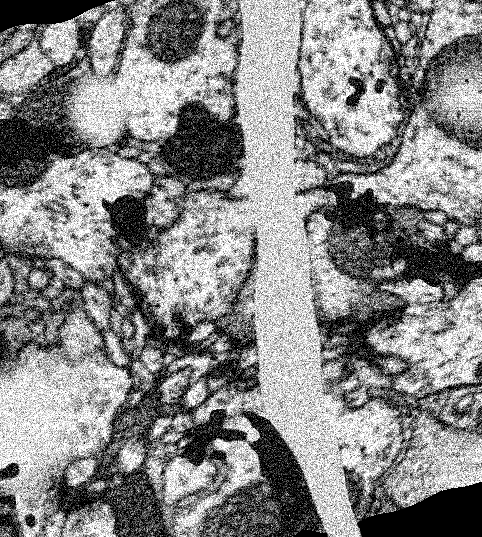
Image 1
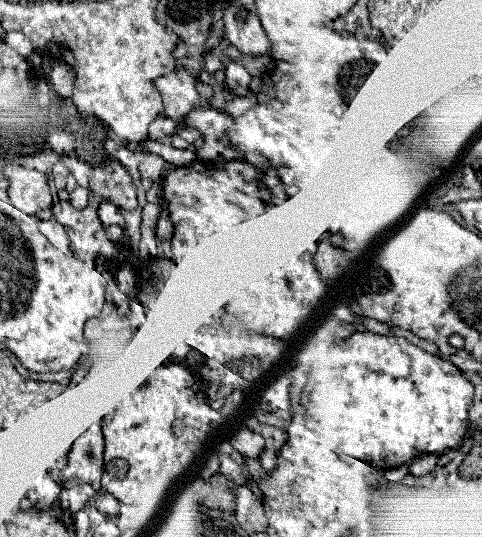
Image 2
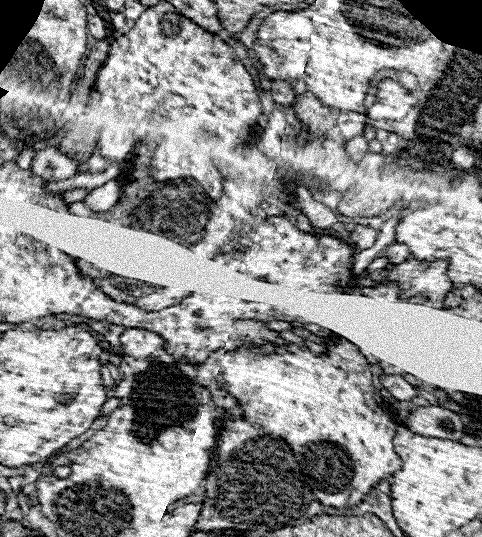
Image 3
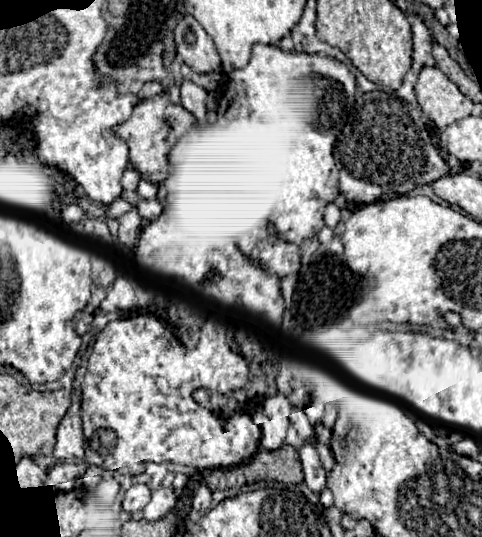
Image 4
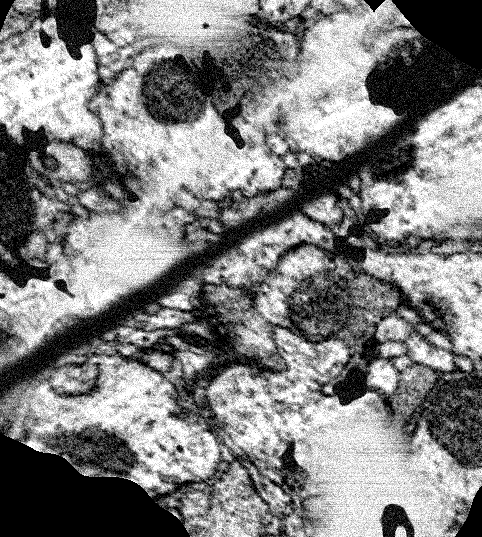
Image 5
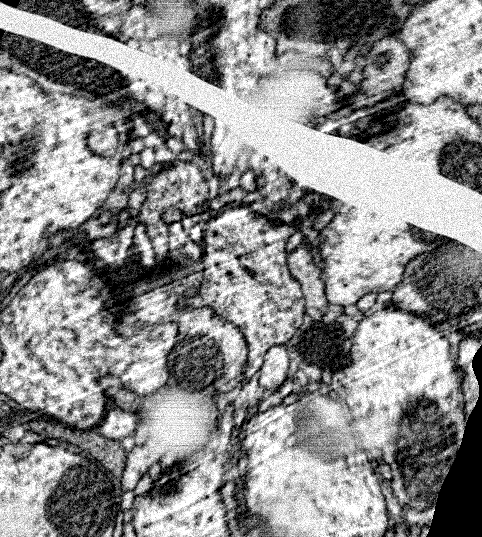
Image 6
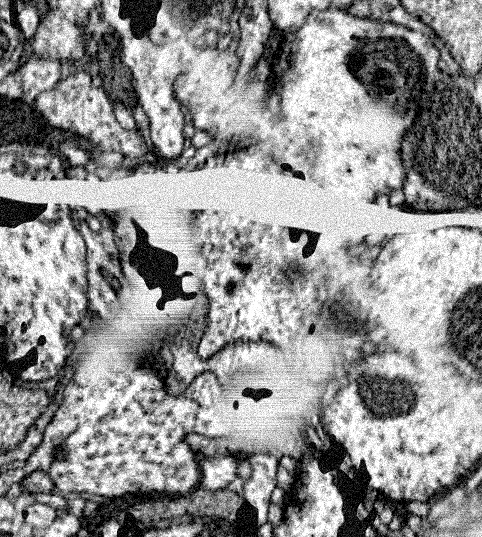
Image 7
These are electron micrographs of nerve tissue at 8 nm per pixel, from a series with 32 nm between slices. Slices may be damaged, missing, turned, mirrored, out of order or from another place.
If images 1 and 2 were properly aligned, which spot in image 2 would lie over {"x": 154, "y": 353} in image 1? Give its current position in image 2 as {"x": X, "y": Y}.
{"x": 155, "y": 168}

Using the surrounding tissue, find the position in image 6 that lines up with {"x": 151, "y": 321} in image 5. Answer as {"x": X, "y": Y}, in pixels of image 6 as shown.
{"x": 151, "y": 214}

